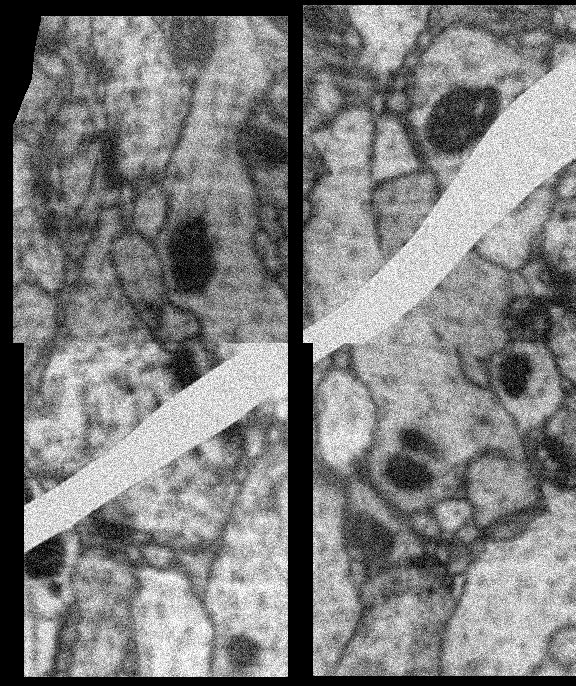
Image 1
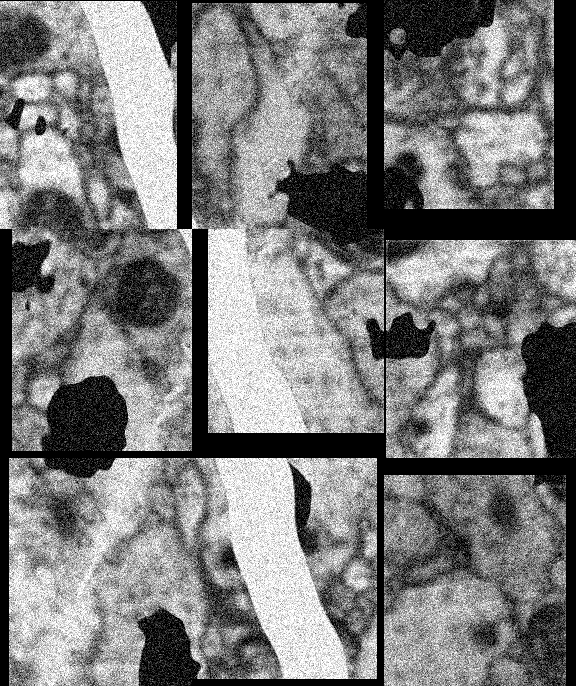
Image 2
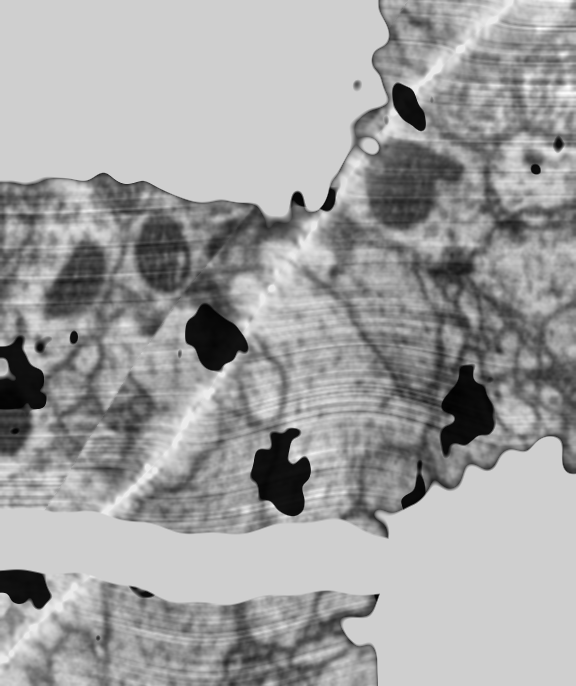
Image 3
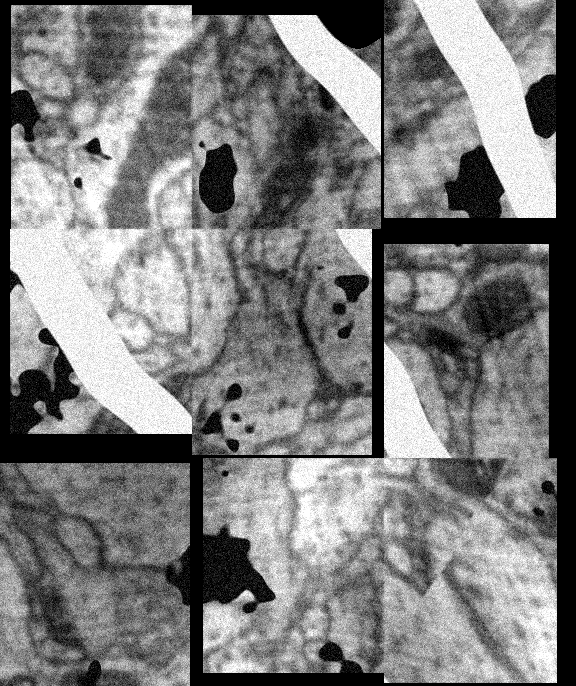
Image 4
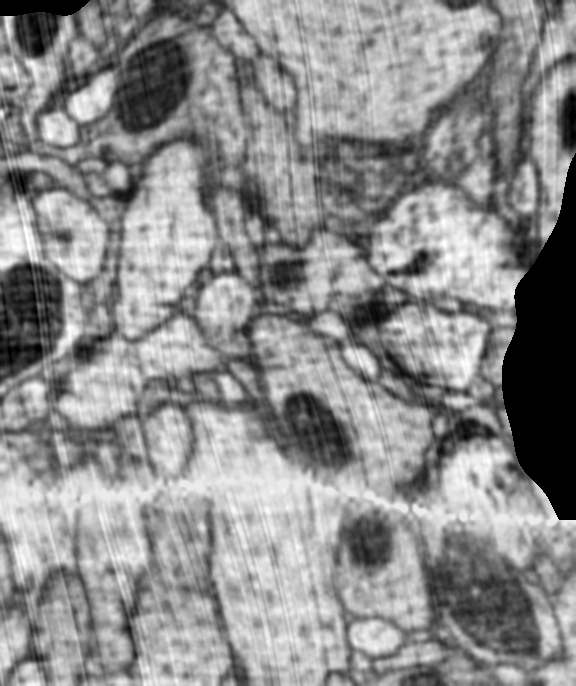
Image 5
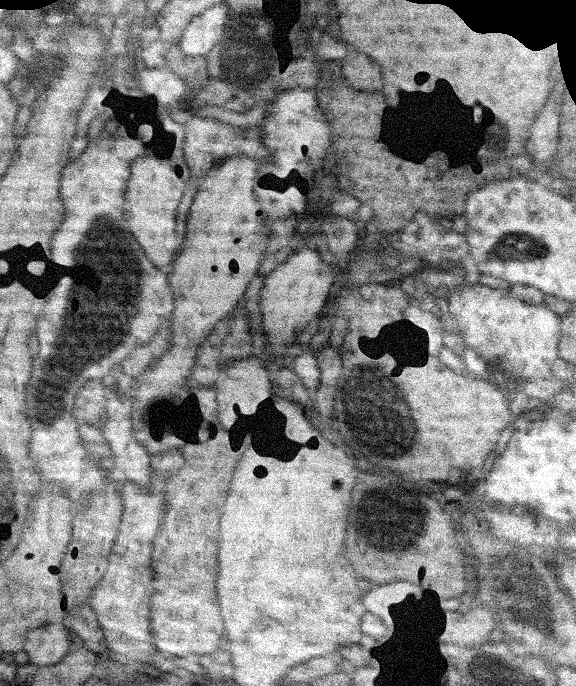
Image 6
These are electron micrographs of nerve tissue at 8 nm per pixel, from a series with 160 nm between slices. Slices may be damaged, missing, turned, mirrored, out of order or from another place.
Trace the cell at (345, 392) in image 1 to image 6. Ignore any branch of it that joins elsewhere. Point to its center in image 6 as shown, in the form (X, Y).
(245, 390)

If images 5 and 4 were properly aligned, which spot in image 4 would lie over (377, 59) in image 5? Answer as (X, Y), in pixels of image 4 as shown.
(179, 502)

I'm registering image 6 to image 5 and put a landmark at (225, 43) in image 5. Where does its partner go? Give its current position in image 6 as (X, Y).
(319, 41)

